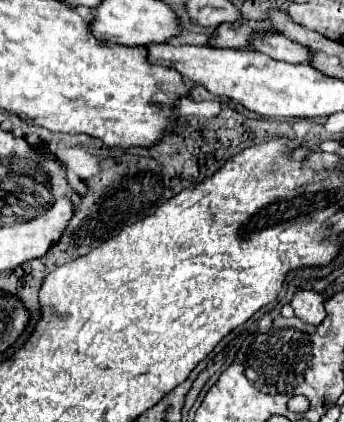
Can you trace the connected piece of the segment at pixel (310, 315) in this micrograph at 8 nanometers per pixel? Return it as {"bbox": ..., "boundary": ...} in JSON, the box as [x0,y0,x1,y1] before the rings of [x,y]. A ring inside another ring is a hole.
{"bbox":[291,290,325,324],"boundary":[[[297,290],[295,298],[291,302],[295,316],[303,320],[305,324],[321,324],[325,318],[325,308],[323,308],[323,296],[313,290]]]}

